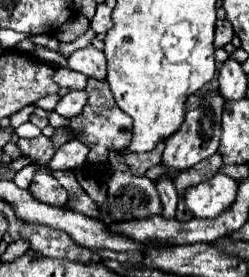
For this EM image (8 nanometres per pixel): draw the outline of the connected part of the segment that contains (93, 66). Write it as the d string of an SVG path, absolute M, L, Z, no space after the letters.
M87 46L87 48L81 48L69 56L69 68L77 70L89 78L105 80L107 60L105 60L103 52L99 52L93 46Z

